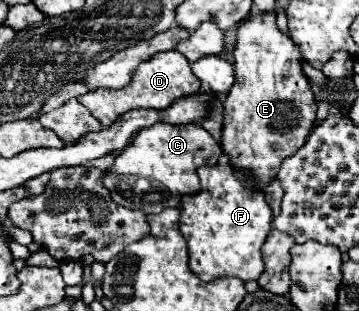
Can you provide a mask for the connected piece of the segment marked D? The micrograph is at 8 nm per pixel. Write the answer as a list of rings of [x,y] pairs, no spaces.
[[[165,51],[165,53],[157,53],[149,61],[141,63],[127,87],[117,89],[117,91],[115,89],[95,89],[95,91],[81,95],[77,101],[81,105],[85,105],[91,111],[91,115],[103,127],[111,127],[127,111],[133,111],[133,109],[167,109],[183,97],[197,95],[199,89],[201,89],[201,81],[197,77],[193,77],[191,65],[185,59],[185,55],[181,55],[179,51]]]

